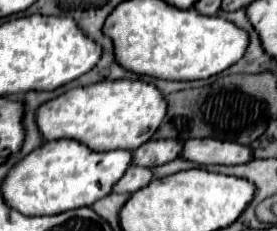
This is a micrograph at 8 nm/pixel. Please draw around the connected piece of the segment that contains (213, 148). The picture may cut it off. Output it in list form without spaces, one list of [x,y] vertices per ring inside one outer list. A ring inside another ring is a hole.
[[[213,137],[185,141],[183,159],[199,165],[241,165],[253,159],[253,149],[233,141],[219,141]]]

